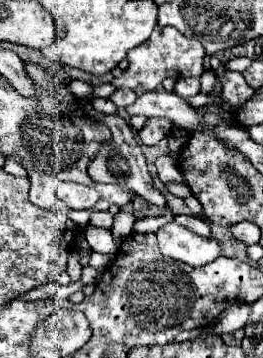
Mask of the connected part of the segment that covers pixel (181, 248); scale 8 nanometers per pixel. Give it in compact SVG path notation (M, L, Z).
M175 222L157 230L157 242L163 256L189 266L203 266L221 254L221 246L213 238L201 238Z

